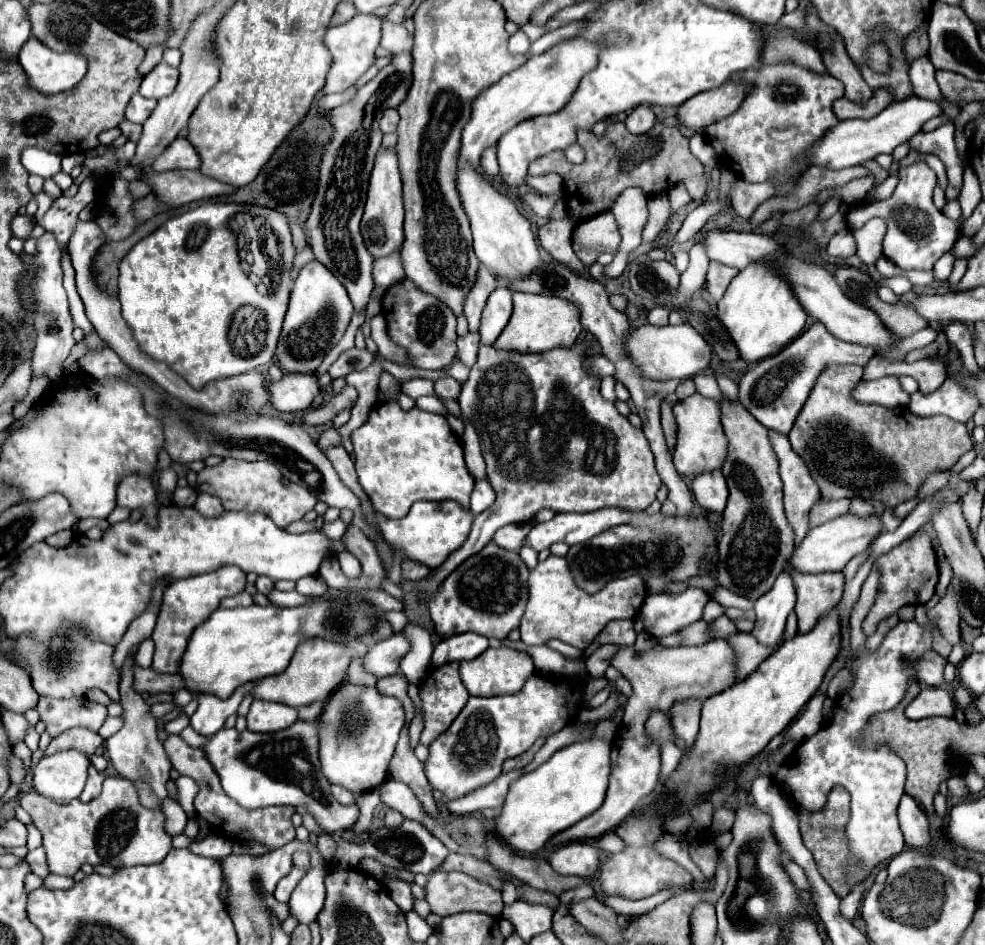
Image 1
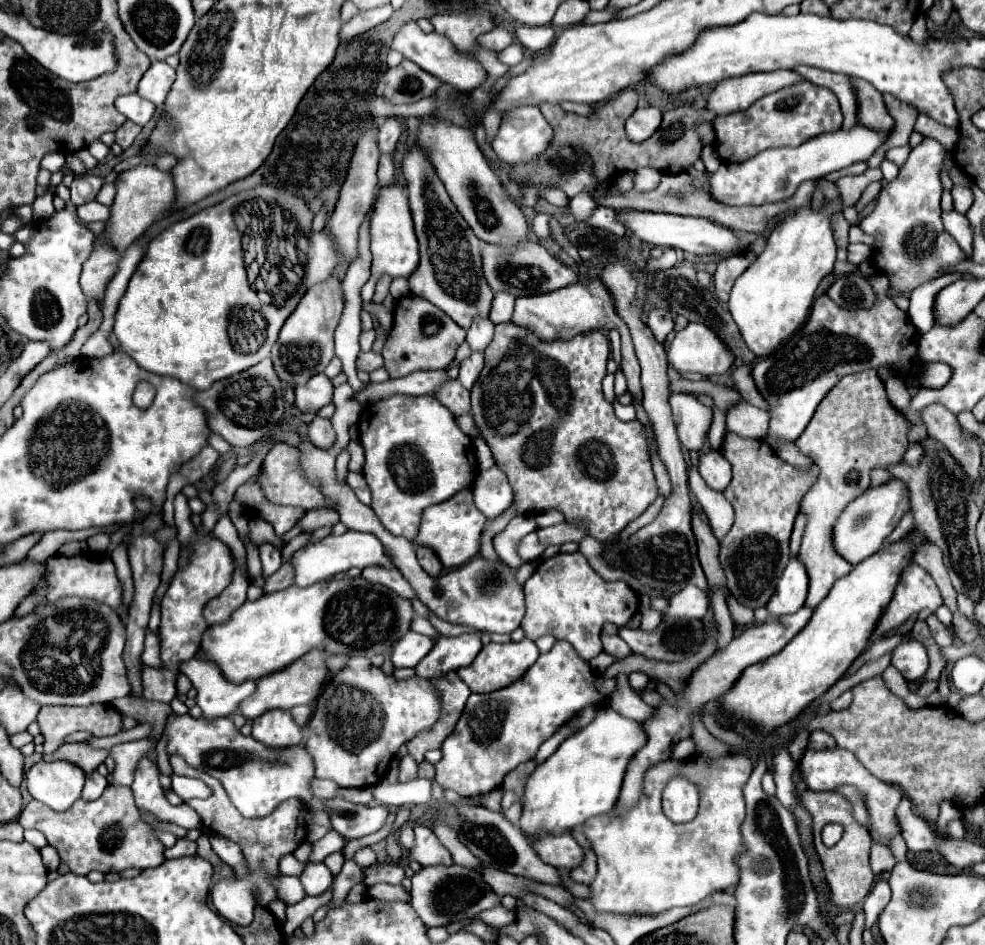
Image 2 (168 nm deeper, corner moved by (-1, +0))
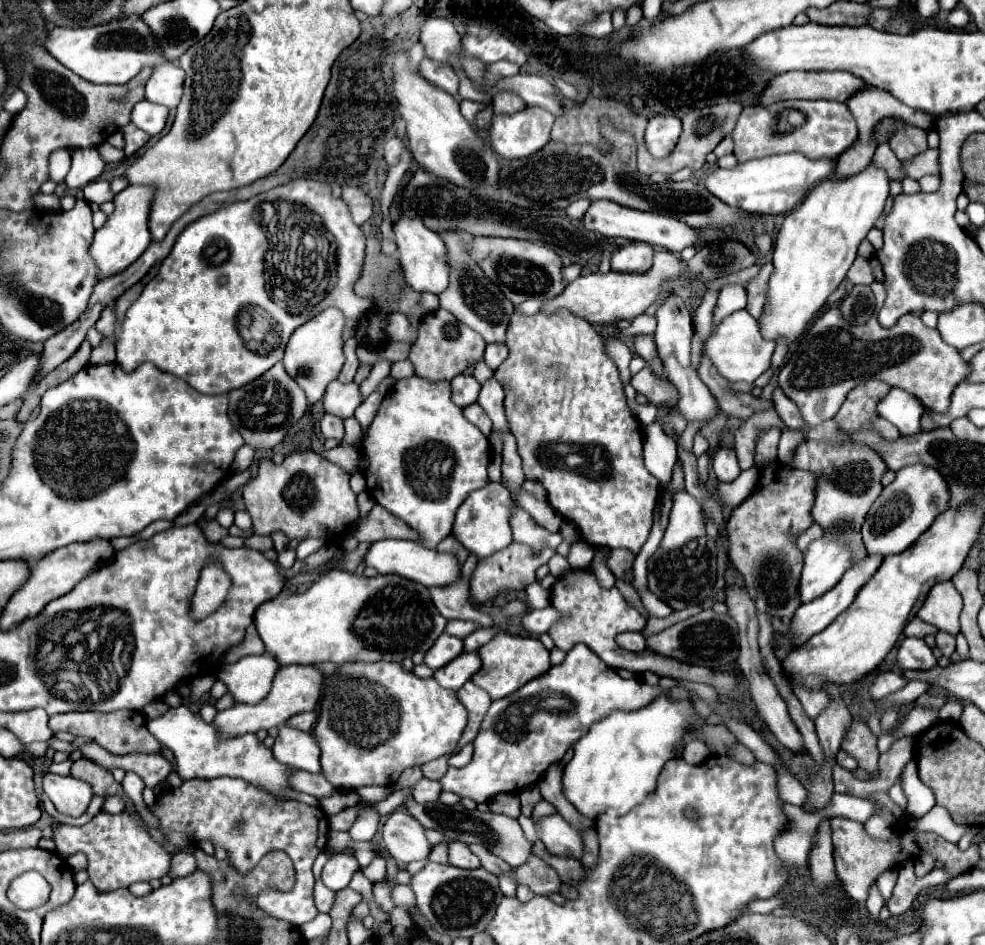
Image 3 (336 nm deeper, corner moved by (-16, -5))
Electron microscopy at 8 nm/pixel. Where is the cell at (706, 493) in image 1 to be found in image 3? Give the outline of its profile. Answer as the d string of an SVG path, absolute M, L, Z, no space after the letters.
M726 447L718 449L712 457L712 469L714 469L718 481L732 483L740 475L740 467L738 467L734 449L726 449Z

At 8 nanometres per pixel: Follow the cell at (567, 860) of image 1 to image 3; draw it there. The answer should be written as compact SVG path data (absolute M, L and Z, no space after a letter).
M554 813L554 815L540 819L538 829L540 829L542 843L546 845L546 849L552 855L570 857L570 859L576 859L576 861L582 859L582 855L584 855L582 835L572 825L568 825L562 819L562 815Z

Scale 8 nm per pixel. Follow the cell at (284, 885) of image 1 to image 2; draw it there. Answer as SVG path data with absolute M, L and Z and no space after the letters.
M329 830L321 840L317 840L317 842L313 844L311 862L313 862L313 860L321 862L325 856L329 856L329 854L333 854L333 852L341 852L343 846L345 846L345 842L347 842L347 840L345 840L339 832Z

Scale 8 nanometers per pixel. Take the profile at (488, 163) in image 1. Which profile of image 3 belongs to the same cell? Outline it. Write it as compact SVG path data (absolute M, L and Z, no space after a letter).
M508 91L498 93L498 95L492 99L492 105L494 105L492 109L494 109L496 115L512 115L512 113L522 111L522 109L526 107L526 103L524 103L518 95L508 93Z

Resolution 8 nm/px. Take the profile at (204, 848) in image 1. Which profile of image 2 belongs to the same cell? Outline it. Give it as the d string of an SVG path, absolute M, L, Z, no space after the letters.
M177 840L177 844L173 848L165 850L165 858L179 858L179 856L191 856L197 852L197 844L193 840Z

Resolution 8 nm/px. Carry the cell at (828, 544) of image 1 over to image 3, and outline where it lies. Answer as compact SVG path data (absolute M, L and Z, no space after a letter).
M926 465L904 467L896 473L896 479L882 489L880 497L870 507L862 525L862 539L868 555L896 555L908 549L932 523L948 509L948 487L940 473Z

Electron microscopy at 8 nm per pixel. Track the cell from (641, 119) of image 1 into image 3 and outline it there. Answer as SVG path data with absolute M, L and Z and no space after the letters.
M656 115L656 117L652 117L648 121L646 135L644 135L648 151L656 159L662 159L662 157L670 155L678 137L680 137L680 131L682 131L682 125L680 125L678 117L674 117L674 115Z

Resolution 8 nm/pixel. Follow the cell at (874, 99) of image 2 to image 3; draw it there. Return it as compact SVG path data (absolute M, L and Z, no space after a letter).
M898 119L896 131L890 135L888 145L892 147L892 151L896 153L896 157L900 161L910 159L916 153L928 149L928 145L926 145L926 131L922 131L918 127L912 127L912 125L906 125L906 123L902 123Z

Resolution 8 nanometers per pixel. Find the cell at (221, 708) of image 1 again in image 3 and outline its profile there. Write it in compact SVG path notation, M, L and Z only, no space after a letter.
M246 655L232 665L224 665L218 679L228 687L234 703L260 703L266 699L278 663L272 655Z

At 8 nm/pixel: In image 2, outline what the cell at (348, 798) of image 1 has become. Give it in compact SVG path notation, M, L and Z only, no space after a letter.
M311 780L311 792L317 796L317 798L333 798L335 792L337 792L337 784L335 782L329 782L329 780Z

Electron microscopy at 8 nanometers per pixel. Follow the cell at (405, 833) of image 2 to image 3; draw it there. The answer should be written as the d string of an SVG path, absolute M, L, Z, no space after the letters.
M444 843L434 845L434 847L432 847L432 851L430 851L430 855L428 855L428 859L430 859L430 861L434 861L434 863L448 863L446 845L444 845Z

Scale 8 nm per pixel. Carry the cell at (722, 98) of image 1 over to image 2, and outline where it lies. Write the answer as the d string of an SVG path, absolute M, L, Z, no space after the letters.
M795 70L757 72L757 74L745 74L745 76L721 80L717 88L711 92L707 108L717 112L719 116L747 110L755 100L803 80L805 78L799 76Z

